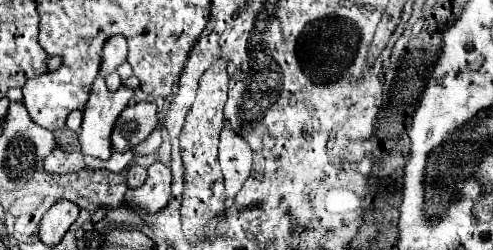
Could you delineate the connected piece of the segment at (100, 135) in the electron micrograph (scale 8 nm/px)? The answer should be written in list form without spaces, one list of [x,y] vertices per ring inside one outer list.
[[[98,75],[90,99],[84,109],[84,121],[80,127],[80,145],[84,155],[110,159],[112,155],[112,129],[118,119],[118,115],[128,107],[128,101],[132,99],[134,91],[120,87],[116,93],[110,93],[106,89],[104,77]]]

